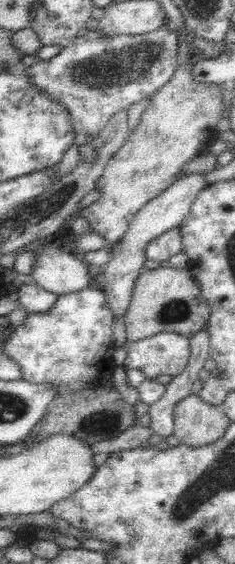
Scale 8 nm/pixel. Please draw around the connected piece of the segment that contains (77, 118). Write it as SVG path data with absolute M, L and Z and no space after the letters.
M163 26L143 35L115 35L104 33L75 35L57 55L48 60L38 59L33 65L22 66L20 73L37 88L39 94L49 96L69 110L75 135L97 135L118 111L152 96L163 87L184 57L177 53L179 33Z

